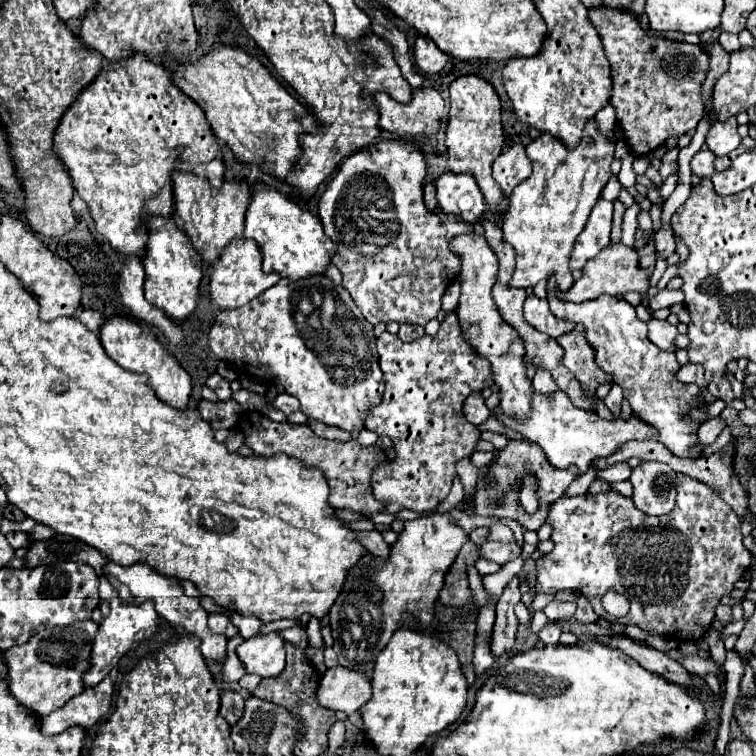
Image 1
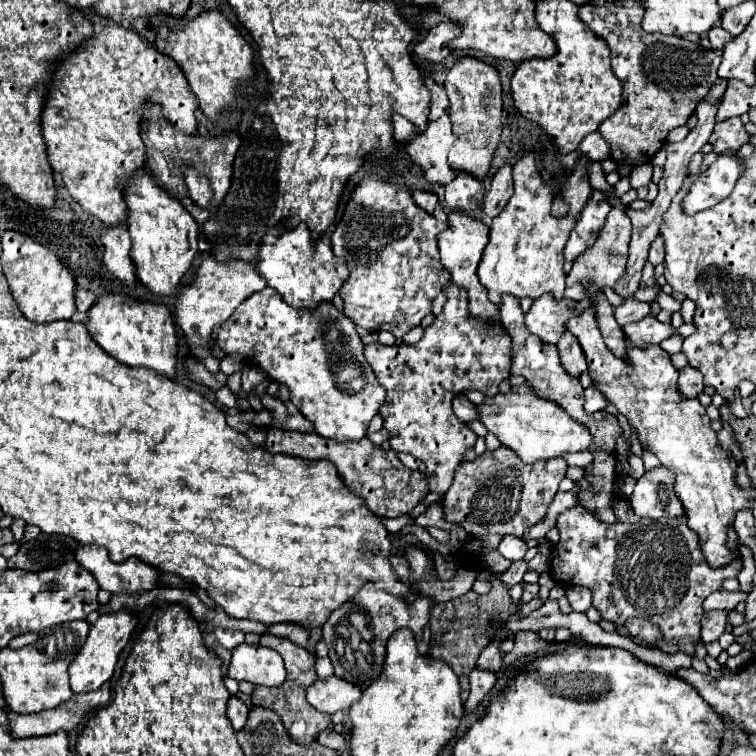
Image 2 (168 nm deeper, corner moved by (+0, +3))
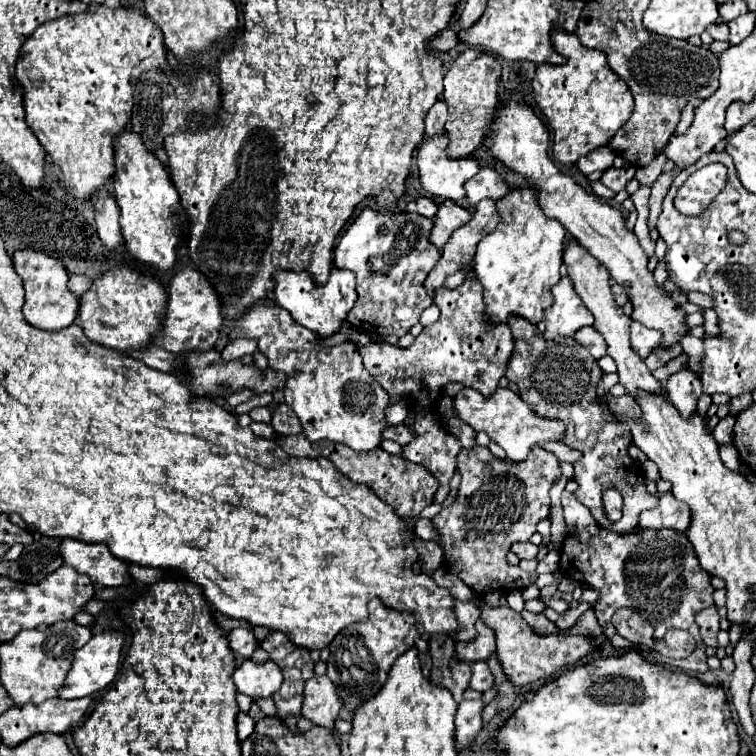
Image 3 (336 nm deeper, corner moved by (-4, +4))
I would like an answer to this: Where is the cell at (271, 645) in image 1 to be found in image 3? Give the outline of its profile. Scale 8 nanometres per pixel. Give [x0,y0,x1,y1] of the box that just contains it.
[232,660,284,698]

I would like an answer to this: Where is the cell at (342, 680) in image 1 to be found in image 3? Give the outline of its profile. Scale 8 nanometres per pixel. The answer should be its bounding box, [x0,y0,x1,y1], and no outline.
[302,676,344,744]

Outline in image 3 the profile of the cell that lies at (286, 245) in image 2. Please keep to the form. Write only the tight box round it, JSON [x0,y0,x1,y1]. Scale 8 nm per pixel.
[274,266,356,336]

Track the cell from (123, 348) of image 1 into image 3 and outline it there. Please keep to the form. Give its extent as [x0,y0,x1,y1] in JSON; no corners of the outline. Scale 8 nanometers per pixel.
[80,266,168,352]

